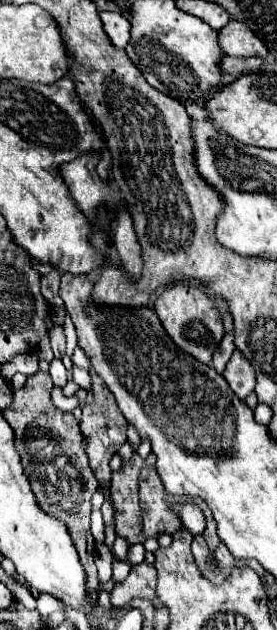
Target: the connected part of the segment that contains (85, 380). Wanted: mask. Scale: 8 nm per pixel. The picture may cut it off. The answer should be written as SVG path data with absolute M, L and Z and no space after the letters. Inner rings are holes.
M73 365L73 380L87 392L91 392L91 376L88 370L79 368L76 365Z

